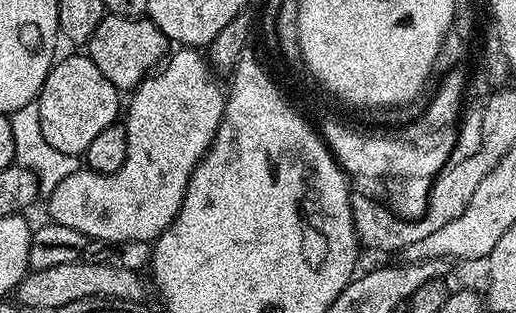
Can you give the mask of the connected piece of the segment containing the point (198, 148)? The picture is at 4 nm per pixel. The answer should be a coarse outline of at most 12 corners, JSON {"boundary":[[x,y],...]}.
{"boundary":[[179,48],[136,86],[129,152],[80,168],[50,221],[151,242],[179,214],[223,119],[206,57]]}

